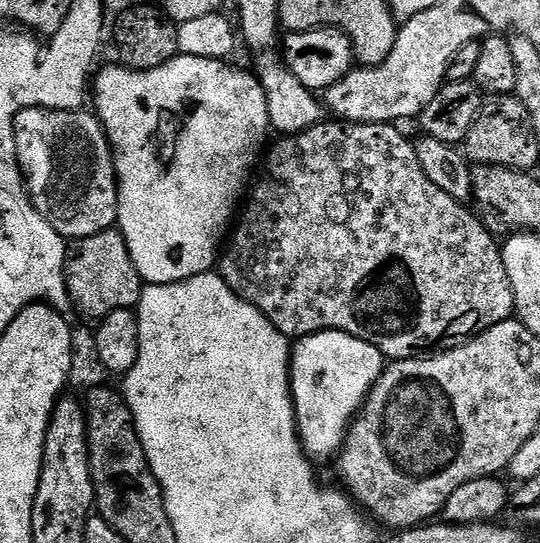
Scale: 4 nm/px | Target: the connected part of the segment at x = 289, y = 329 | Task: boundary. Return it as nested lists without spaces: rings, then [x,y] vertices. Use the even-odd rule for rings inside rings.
[[[321,122],[305,132],[284,136],[267,149],[268,172],[261,174],[260,181],[259,176],[255,181],[256,189],[254,184],[252,197],[251,192],[247,197],[248,205],[247,200],[243,205],[240,225],[238,220],[218,260],[218,275],[227,282],[230,290],[262,310],[262,314],[266,314],[266,318],[270,318],[270,322],[274,322],[274,326],[286,337],[303,338],[315,332],[345,332],[362,342],[370,342],[370,346],[377,348],[389,361],[414,360],[446,352],[471,340],[473,336],[481,336],[490,330],[490,326],[498,326],[498,322],[513,319],[516,303],[497,237],[488,231],[471,207],[450,198],[446,190],[438,190],[438,186],[434,186],[434,182],[422,174],[415,143],[411,139],[408,141],[396,124],[328,123]]]

